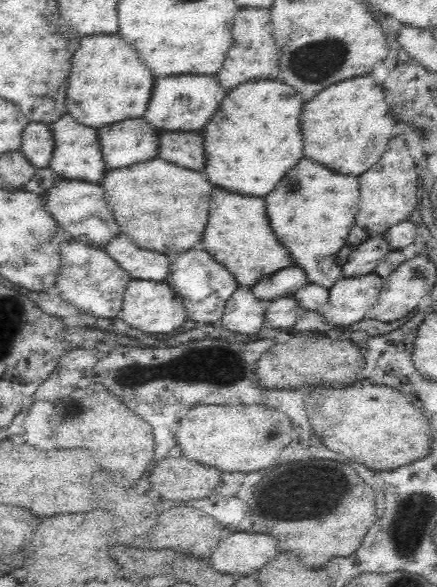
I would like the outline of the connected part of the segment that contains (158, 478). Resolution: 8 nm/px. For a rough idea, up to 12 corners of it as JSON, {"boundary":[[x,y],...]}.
{"boundary":[[160,459],[150,475],[160,499],[210,497],[220,471]]}

